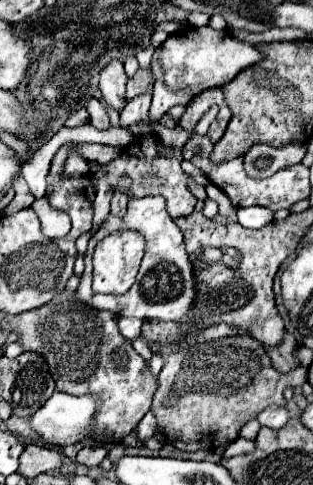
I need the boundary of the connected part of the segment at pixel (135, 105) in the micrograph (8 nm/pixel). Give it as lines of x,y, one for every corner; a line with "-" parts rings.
142,93
134,99
128,101
128,105
124,107
124,111
120,113
120,121
122,127
130,127
132,123
140,123
140,121
148,121
148,107
150,107
150,97
152,93

